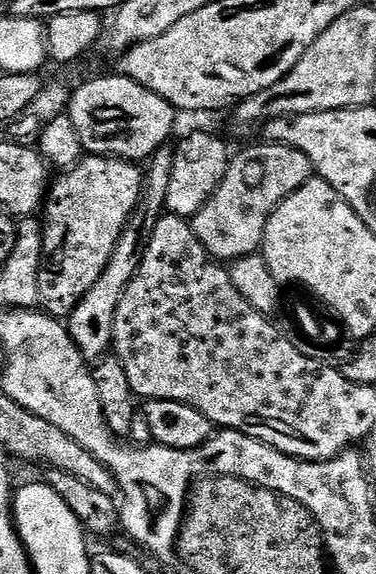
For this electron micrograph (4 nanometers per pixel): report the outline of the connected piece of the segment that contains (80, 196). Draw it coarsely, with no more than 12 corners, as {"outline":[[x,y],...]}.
{"outline":[[85,156],[43,198],[39,306],[64,319],[134,207],[136,161]]}

